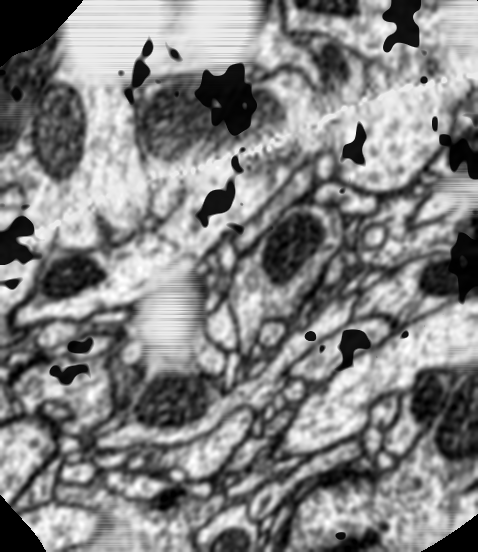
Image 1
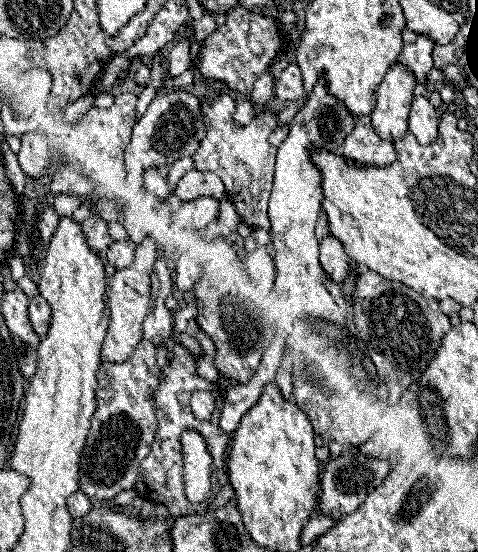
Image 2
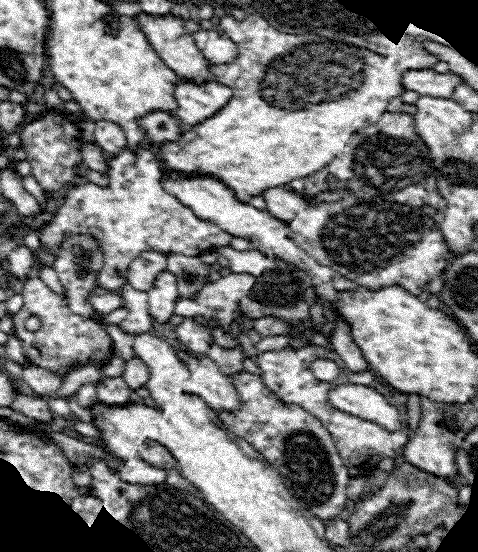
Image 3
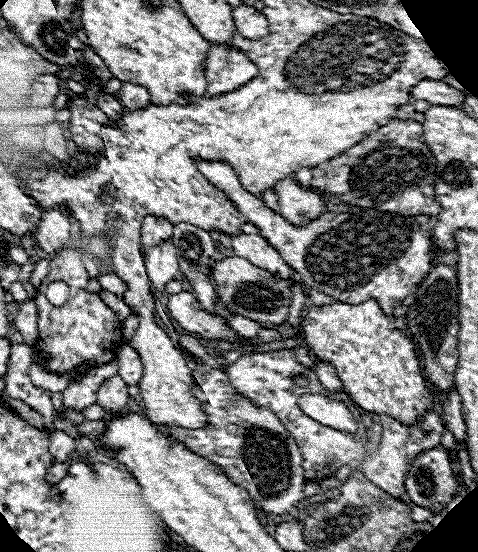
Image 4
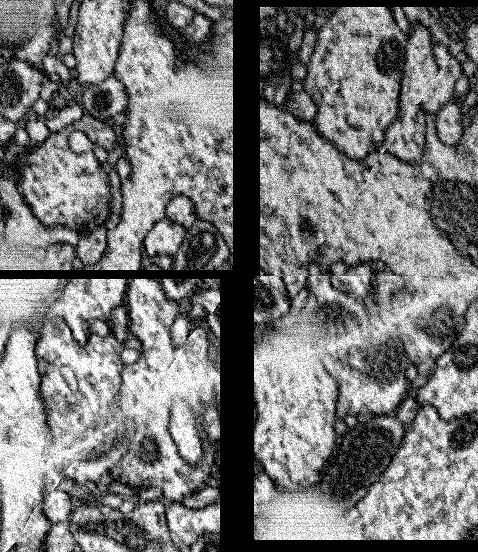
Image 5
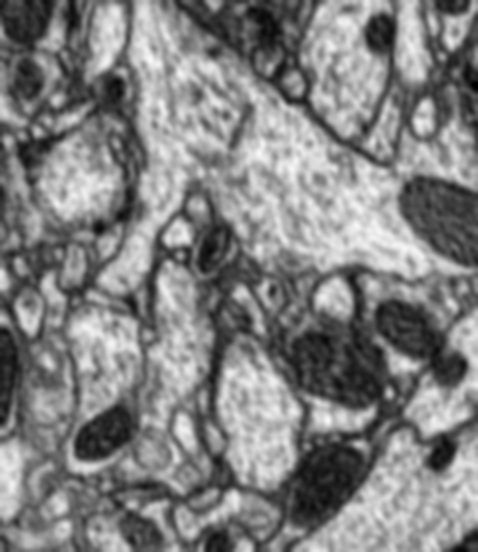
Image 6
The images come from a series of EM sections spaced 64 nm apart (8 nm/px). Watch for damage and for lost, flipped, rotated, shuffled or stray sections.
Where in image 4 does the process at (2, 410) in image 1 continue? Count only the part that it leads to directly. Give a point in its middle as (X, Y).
(46, 88)

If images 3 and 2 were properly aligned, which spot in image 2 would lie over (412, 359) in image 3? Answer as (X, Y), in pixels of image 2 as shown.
(261, 472)

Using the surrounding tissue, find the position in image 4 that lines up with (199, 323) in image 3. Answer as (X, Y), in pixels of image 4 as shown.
(190, 294)

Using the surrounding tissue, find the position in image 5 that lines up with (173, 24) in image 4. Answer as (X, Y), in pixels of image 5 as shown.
(385, 83)

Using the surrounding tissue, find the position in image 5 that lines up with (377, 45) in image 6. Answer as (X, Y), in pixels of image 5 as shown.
(386, 72)

